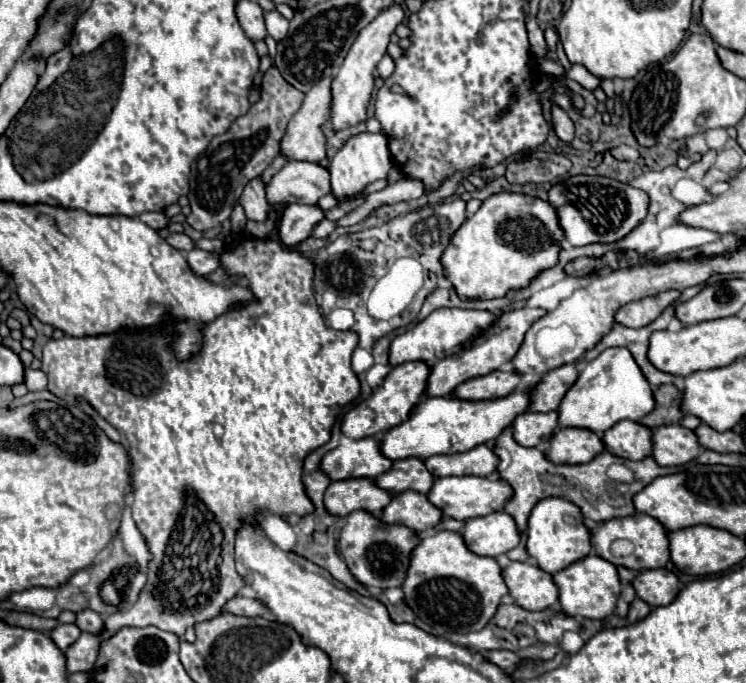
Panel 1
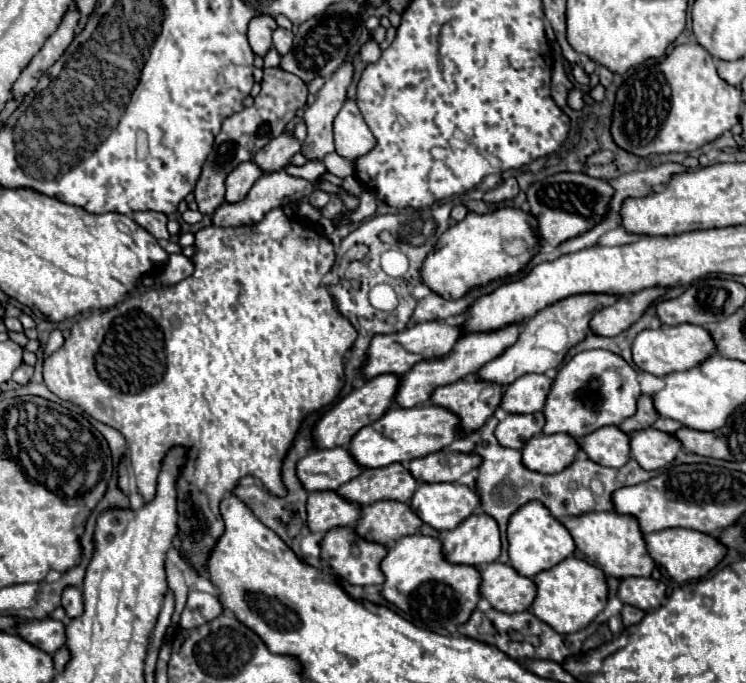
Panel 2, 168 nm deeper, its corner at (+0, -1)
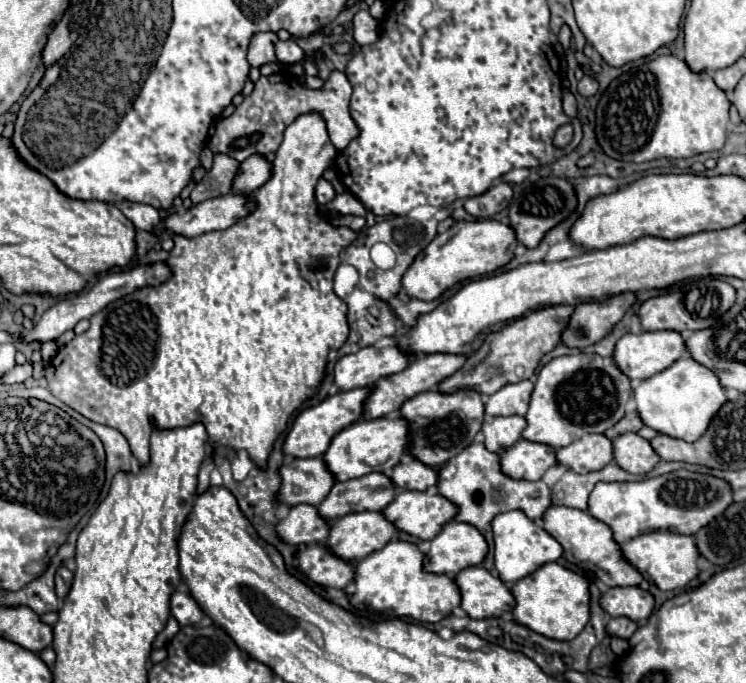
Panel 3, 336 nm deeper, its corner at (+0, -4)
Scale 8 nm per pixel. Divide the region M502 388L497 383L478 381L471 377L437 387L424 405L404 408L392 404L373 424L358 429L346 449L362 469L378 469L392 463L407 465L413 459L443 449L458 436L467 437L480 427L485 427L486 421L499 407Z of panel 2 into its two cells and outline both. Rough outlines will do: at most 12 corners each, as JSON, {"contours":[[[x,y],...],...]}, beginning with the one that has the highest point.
{"contours":[[[465,378],[429,403],[459,418],[459,436],[486,426],[503,386]],[[392,404],[346,449],[362,469],[413,459],[458,438],[454,413]]]}

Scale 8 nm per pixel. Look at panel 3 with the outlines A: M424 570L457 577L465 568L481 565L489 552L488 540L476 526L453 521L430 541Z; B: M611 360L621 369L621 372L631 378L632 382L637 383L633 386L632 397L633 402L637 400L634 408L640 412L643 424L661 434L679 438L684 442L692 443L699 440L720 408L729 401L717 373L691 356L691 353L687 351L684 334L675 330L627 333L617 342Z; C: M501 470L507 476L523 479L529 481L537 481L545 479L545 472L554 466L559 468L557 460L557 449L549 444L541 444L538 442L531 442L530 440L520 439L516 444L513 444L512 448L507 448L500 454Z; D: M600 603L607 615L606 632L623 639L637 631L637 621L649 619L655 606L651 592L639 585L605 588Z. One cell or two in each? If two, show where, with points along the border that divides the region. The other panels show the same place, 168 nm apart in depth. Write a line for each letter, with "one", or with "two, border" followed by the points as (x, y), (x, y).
A: one
B: two, border (687, 351), (662, 371), (658, 371), (654, 375), (636, 382)
C: one
D: two, border (607, 618), (625, 615), (636, 621)

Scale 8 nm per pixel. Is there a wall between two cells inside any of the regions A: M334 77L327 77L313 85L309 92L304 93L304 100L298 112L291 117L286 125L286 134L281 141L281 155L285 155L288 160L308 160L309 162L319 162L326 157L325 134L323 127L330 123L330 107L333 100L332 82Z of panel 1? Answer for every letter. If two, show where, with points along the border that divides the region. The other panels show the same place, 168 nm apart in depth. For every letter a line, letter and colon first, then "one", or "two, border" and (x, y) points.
A: one

